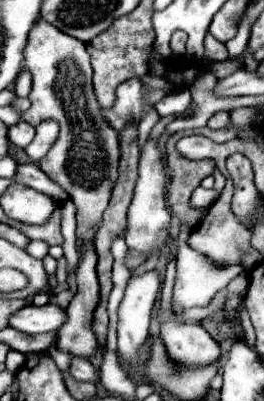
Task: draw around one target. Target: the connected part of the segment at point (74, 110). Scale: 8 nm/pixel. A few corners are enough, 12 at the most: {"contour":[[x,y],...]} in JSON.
{"contour":[[45,20],[29,32],[31,108],[59,122],[39,168],[73,200],[77,294],[57,348],[91,358],[95,234],[117,182],[83,42]]}

